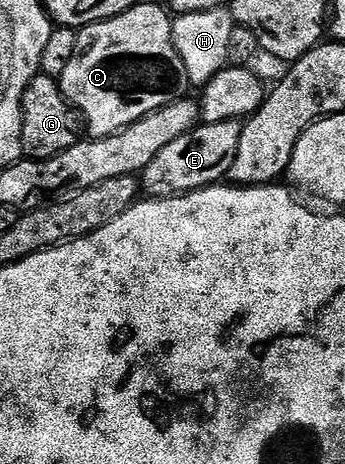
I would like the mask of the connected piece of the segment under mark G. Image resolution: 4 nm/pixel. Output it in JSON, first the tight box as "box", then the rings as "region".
{"box":[21,74,83,160],"region":[[[39,74],[27,86],[21,103],[21,150],[28,159],[46,160],[71,150],[83,139],[83,117],[52,76]]]}

